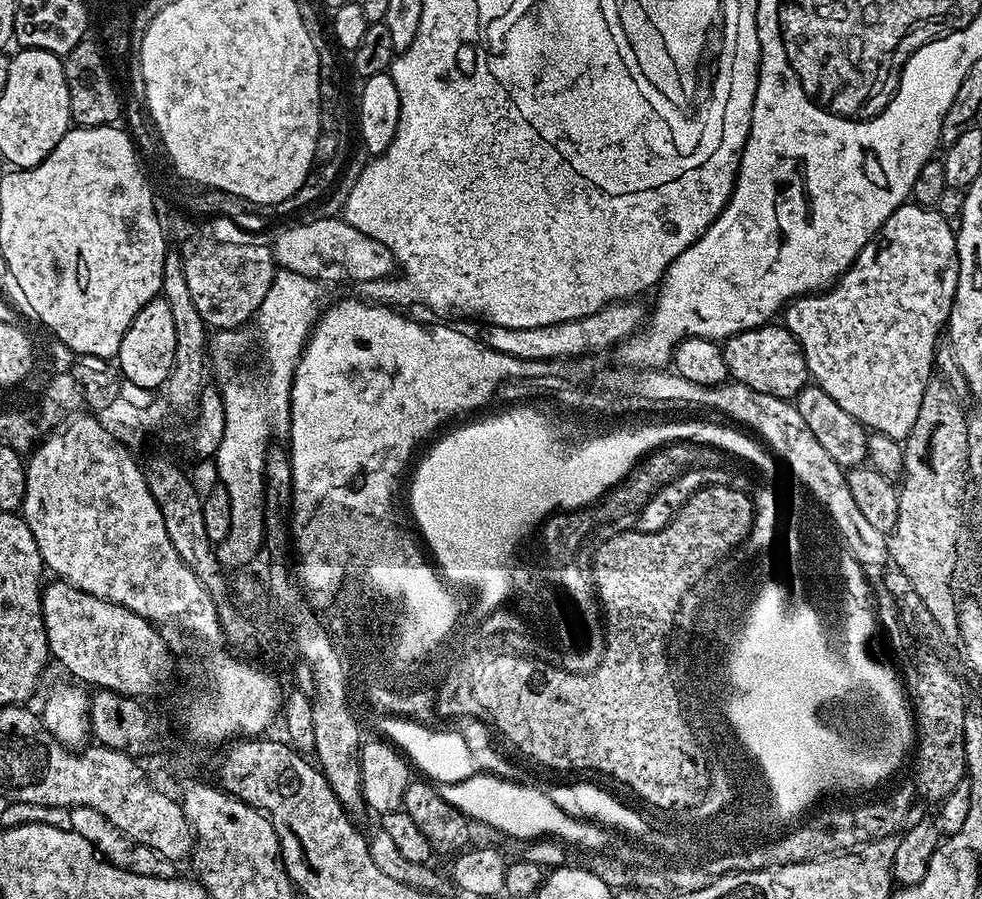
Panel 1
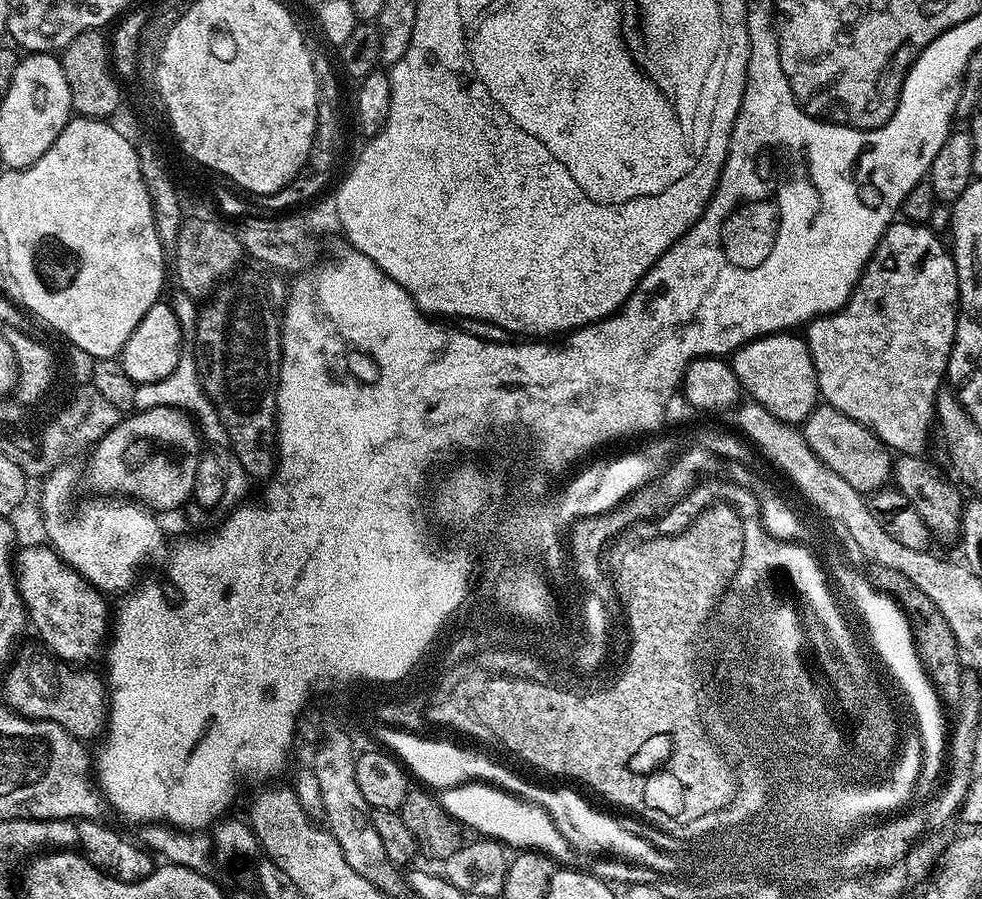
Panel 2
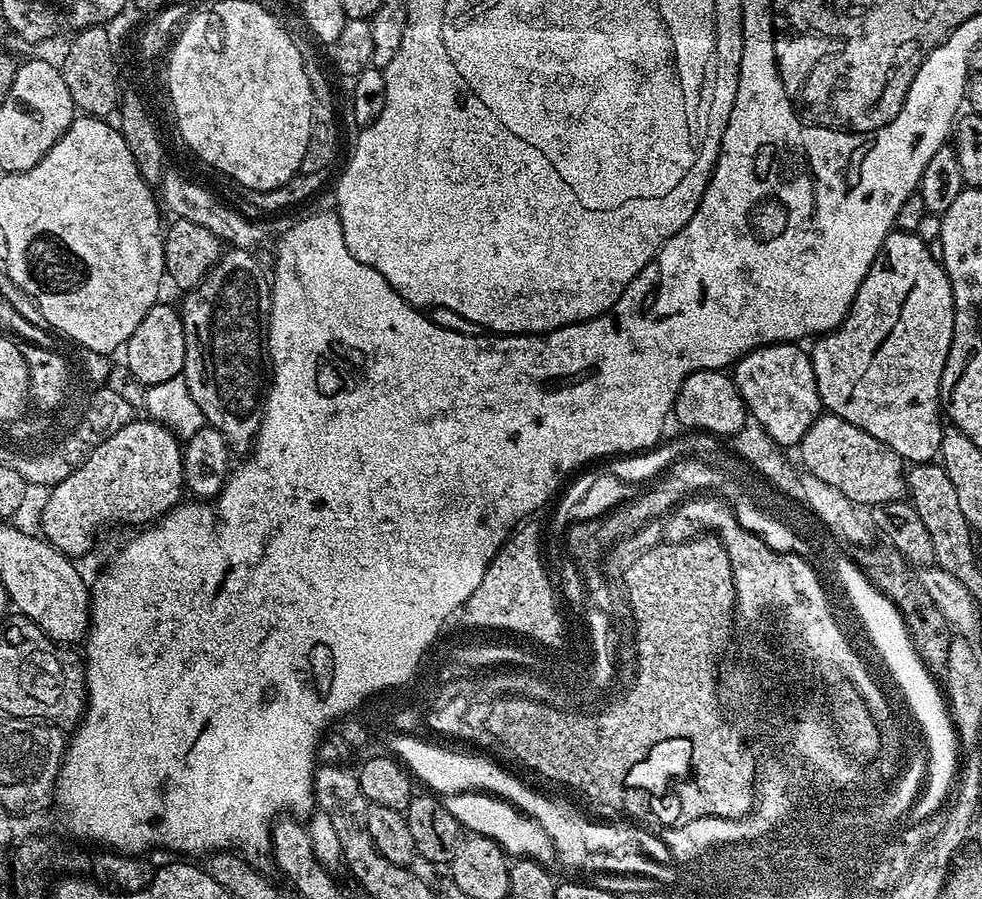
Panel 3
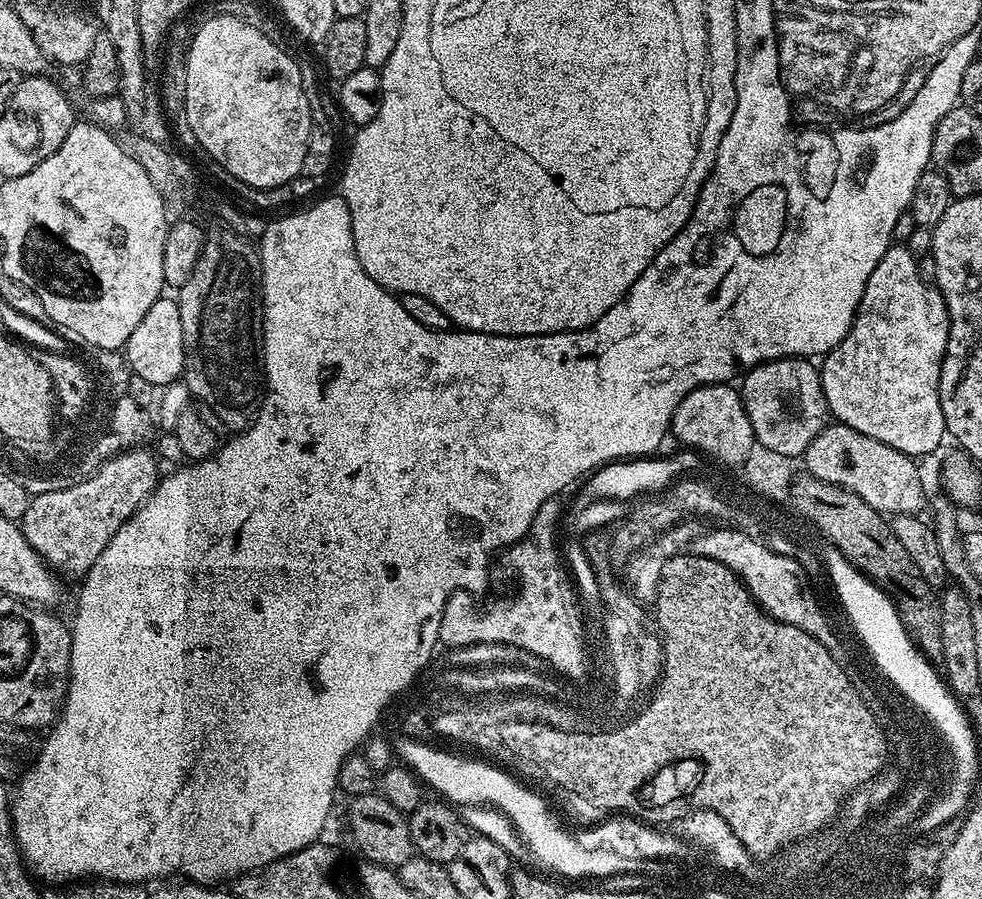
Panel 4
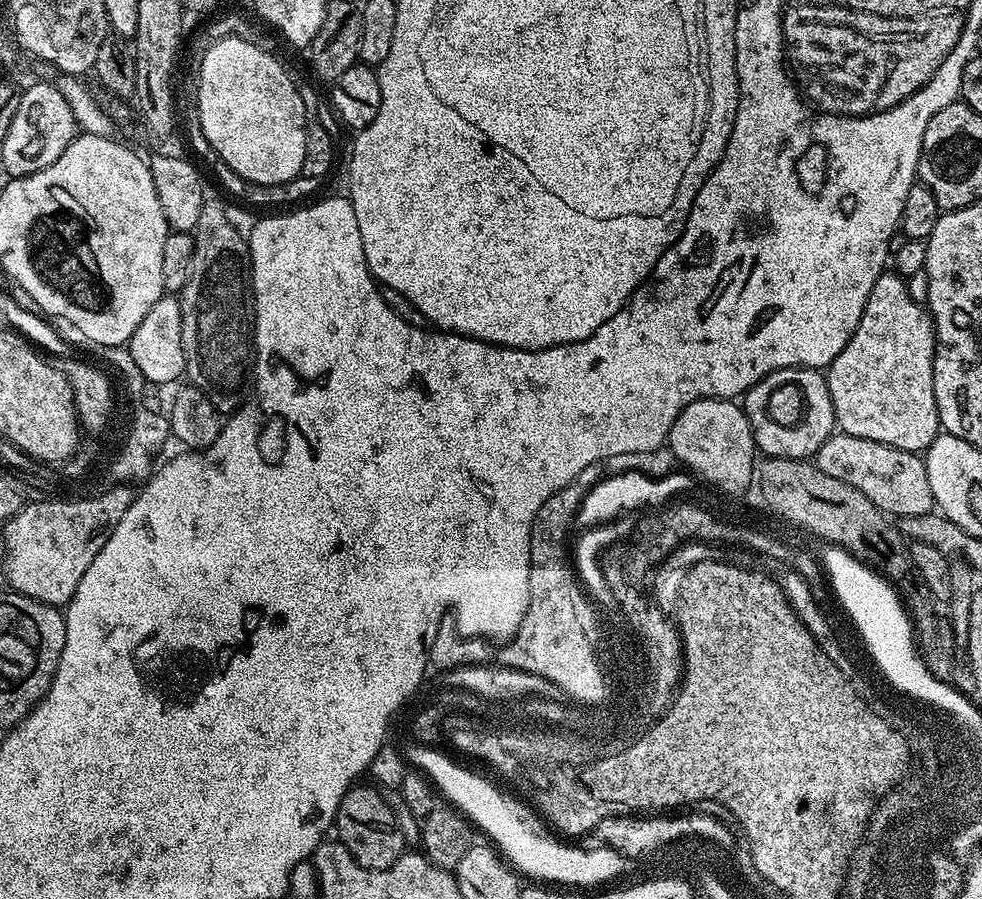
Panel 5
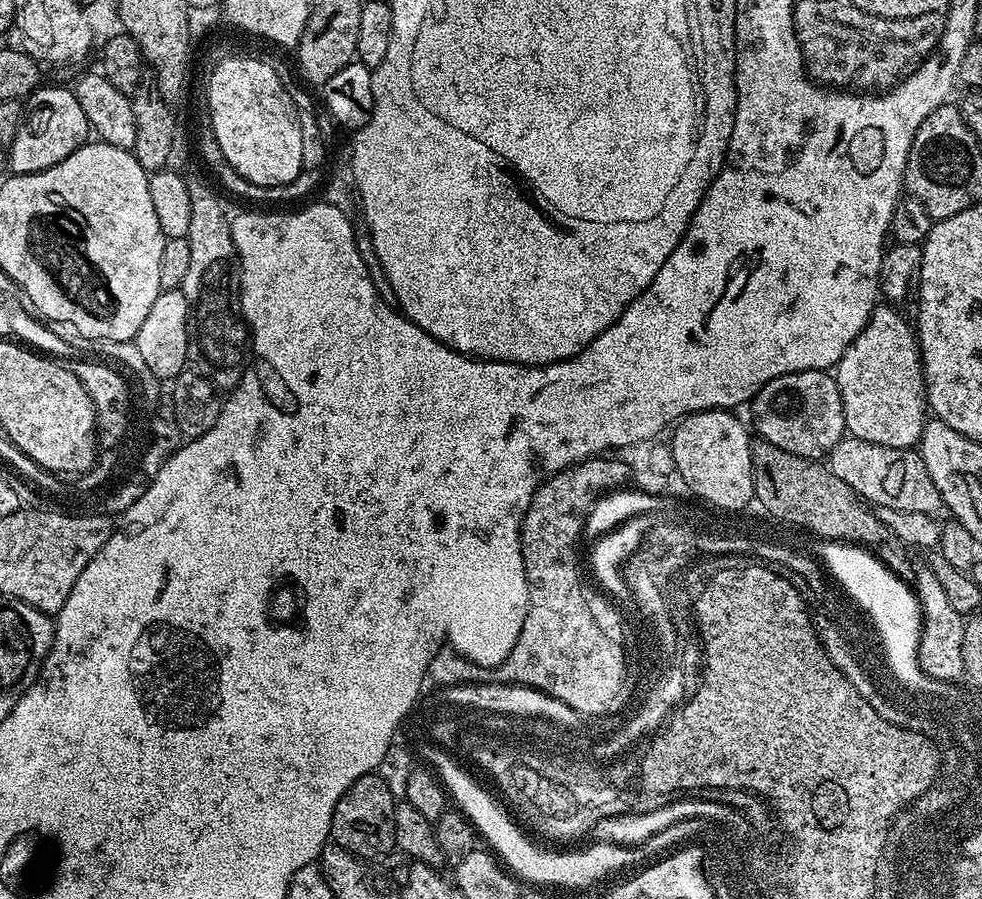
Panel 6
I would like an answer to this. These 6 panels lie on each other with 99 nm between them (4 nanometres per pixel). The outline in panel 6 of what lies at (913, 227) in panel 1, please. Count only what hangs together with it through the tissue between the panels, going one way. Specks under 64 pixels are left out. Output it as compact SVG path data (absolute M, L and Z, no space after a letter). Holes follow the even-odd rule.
M880 302L873 307L866 326L850 342L850 346L836 363L834 379L842 398L844 427L855 439L887 448L912 450L919 445L926 423L926 385L918 337L910 320L900 311L899 307L888 302Z

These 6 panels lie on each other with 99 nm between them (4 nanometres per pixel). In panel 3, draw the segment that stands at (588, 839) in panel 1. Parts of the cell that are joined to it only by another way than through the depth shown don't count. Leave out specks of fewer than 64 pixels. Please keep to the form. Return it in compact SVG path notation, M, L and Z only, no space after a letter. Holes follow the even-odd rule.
M469 791L447 795L444 801L450 814L458 819L469 833L498 842L511 857L536 860L545 866L557 861L555 846L539 821L528 817L501 797L481 791Z

